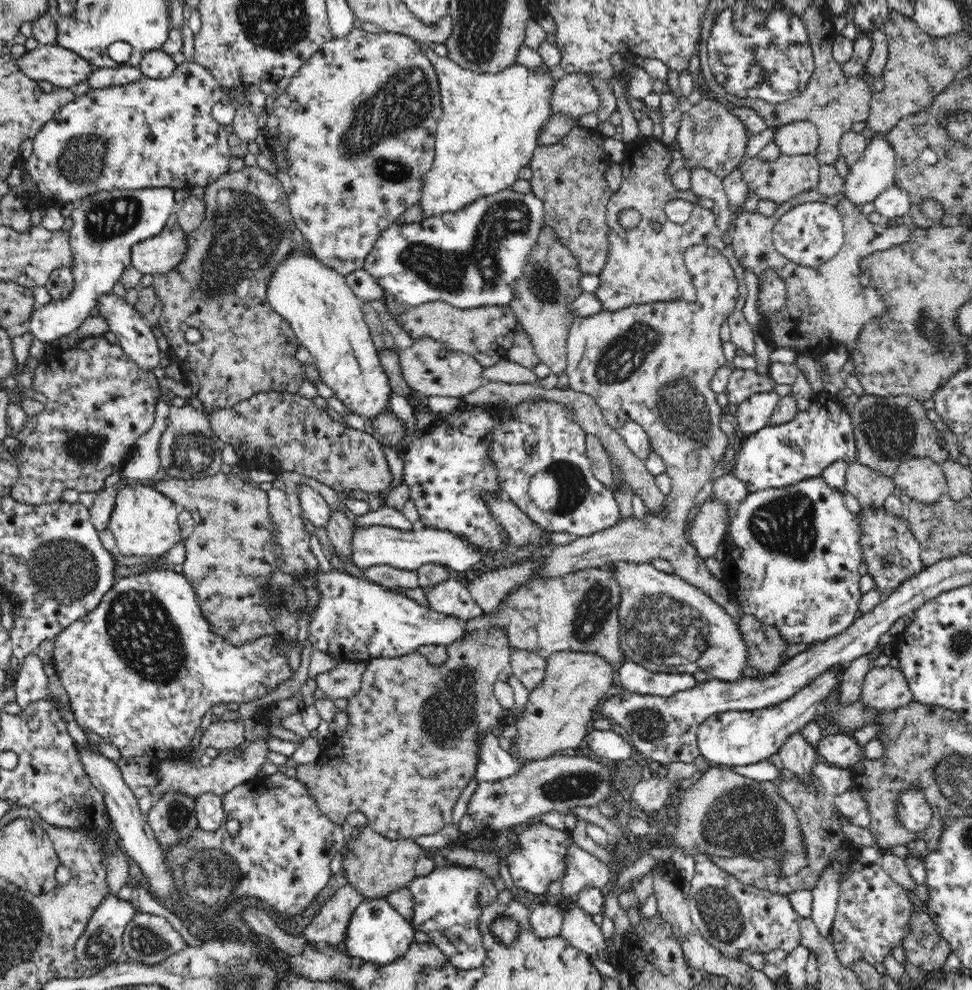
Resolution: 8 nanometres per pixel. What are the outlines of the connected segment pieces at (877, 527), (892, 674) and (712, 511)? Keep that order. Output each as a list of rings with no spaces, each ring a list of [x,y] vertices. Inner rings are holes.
[[[864,508],[862,512],[862,531],[864,538],[860,541],[864,562],[868,564],[868,575],[873,576],[876,588],[884,595],[892,594],[903,582],[914,578],[924,570],[920,559],[921,546],[913,538],[907,520],[903,515],[890,516],[886,510]]]
[[[874,666],[865,676],[861,699],[874,710],[894,710],[913,700],[913,692],[899,668]]]
[[[712,501],[700,506],[688,536],[691,546],[697,551],[697,557],[708,560],[718,554],[729,529],[727,508],[724,504]]]

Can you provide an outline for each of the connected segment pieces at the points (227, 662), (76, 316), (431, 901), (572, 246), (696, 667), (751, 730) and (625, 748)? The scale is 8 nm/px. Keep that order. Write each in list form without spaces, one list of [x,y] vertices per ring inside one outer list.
[[[171,568],[138,574],[130,573],[126,577],[117,579],[114,586],[110,586],[110,590],[106,590],[94,610],[84,614],[82,618],[70,624],[53,639],[53,667],[64,690],[66,690],[68,704],[77,724],[85,733],[93,732],[102,738],[104,743],[116,746],[120,752],[120,757],[126,760],[136,758],[136,756],[147,756],[153,761],[169,759],[176,750],[190,746],[196,728],[200,726],[202,718],[206,716],[206,712],[212,706],[218,706],[218,704],[227,705],[230,702],[240,704],[240,702],[250,702],[254,698],[264,697],[268,692],[272,692],[280,682],[288,680],[293,674],[288,665],[287,656],[274,655],[270,651],[270,648],[274,646],[274,642],[285,640],[278,636],[277,638],[256,639],[251,643],[240,646],[226,643],[226,641],[222,641],[221,638],[211,632],[209,624],[206,623],[204,615],[202,615],[202,611],[198,607],[198,602],[194,587],[190,585],[188,579],[182,573],[175,572]]]
[[[162,186],[138,190],[102,191],[84,197],[75,203],[71,214],[74,227],[69,230],[73,245],[74,290],[64,300],[52,299],[42,308],[36,308],[30,316],[29,331],[34,338],[56,346],[58,340],[74,332],[94,306],[98,296],[113,293],[113,288],[126,266],[130,266],[130,248],[134,243],[145,241],[160,234],[166,227],[170,214],[175,212],[176,189]]]
[[[450,865],[436,868],[428,876],[416,877],[407,886],[413,894],[415,907],[411,922],[416,931],[426,932],[434,943],[459,970],[482,966],[487,956],[477,928],[482,911],[496,900],[498,890],[488,874],[479,868]]]
[[[574,127],[558,144],[541,147],[534,152],[529,167],[532,178],[529,180],[531,193],[542,200],[544,205],[544,224],[554,231],[558,241],[566,246],[574,260],[578,261],[578,269],[582,274],[599,275],[607,261],[609,251],[609,228],[607,225],[607,204],[611,190],[606,182],[604,172],[611,166],[611,158],[602,148],[602,136],[598,130],[584,127]]]
[[[618,562],[612,566],[616,569],[615,577],[621,586],[619,645],[625,659],[654,672],[694,674],[702,671],[706,672],[709,678],[726,682],[738,682],[745,677],[744,671],[749,667],[749,650],[738,621],[734,620],[712,597],[676,574],[659,572],[650,563]]]
[[[842,665],[830,667],[815,681],[780,704],[755,711],[728,711],[709,716],[697,728],[697,743],[702,756],[711,765],[729,768],[748,766],[778,753],[790,736],[802,730],[818,714],[818,706],[838,682],[840,668]]]
[[[613,729],[590,730],[584,738],[584,747],[602,759],[608,758],[622,764],[630,762],[632,746]]]

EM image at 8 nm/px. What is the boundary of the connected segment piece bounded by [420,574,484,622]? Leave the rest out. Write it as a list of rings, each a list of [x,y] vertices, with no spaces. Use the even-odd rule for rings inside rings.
[[[453,576],[436,582],[432,586],[420,586],[428,602],[428,606],[436,612],[455,616],[462,621],[470,621],[484,614],[481,606],[471,597],[466,582],[460,576]]]

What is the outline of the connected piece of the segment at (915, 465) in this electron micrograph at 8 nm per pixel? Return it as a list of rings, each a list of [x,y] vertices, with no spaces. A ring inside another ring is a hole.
[[[930,457],[901,462],[892,481],[904,495],[924,504],[934,504],[949,492],[941,465]]]

